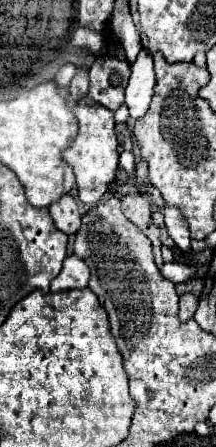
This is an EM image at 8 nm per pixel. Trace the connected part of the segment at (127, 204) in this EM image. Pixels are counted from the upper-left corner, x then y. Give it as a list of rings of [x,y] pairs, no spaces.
[[[126,194],[126,196],[118,196],[122,202],[122,212],[126,214],[126,218],[130,222],[134,222],[152,242],[152,250],[154,250],[154,258],[156,258],[156,266],[162,268],[162,254],[160,254],[160,230],[158,226],[154,226],[150,214],[150,196],[148,194]]]

